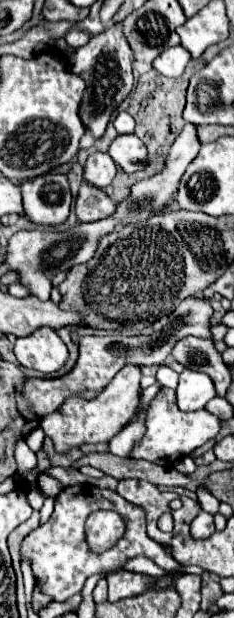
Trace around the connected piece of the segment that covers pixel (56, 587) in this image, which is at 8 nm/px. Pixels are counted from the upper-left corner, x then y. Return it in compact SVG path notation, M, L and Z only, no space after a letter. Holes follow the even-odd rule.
M74 485L74 487L62 489L56 495L54 503L56 503L56 507L54 507L50 521L46 525L34 529L24 539L24 545L22 545L22 555L30 557L32 571L34 571L34 577L36 577L42 593L50 595L54 601L66 601L68 597L82 591L84 581L90 575L118 569L120 565L124 565L128 559L132 559L136 555L150 557L162 569L170 569L170 571L180 569L180 563L176 563L158 543L154 543L146 535L146 519L144 519L142 509L128 503L116 491L100 489L94 485ZM100 509L120 513L120 517L124 519L124 525L126 525L126 532L114 547L110 547L108 551L98 555L98 553L92 553L90 547L86 545L84 523L86 523L90 513L100 511Z

